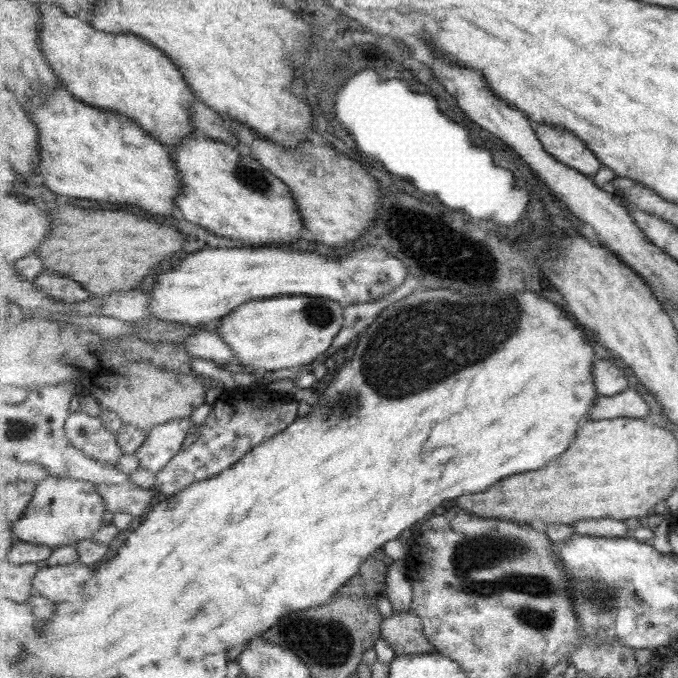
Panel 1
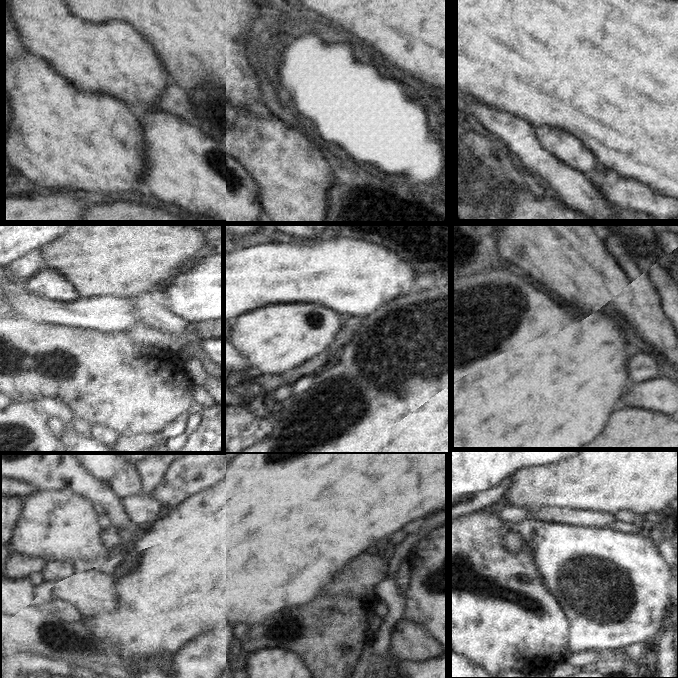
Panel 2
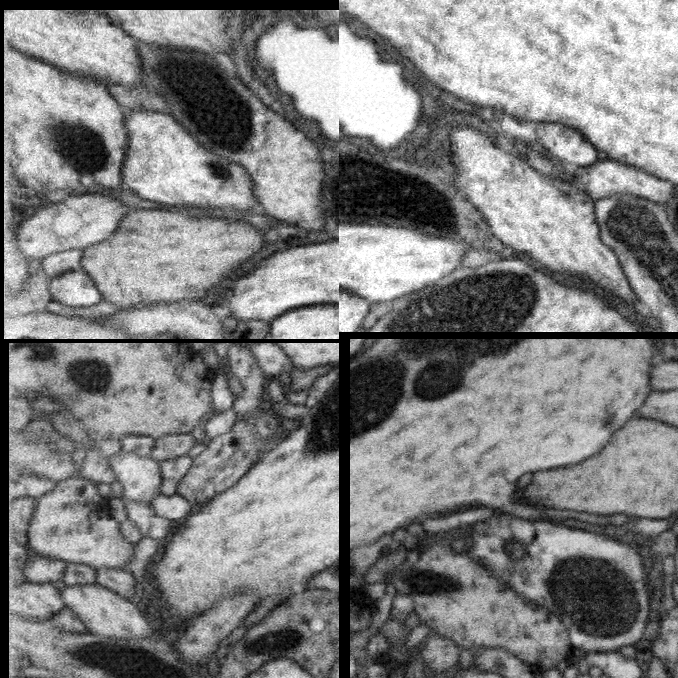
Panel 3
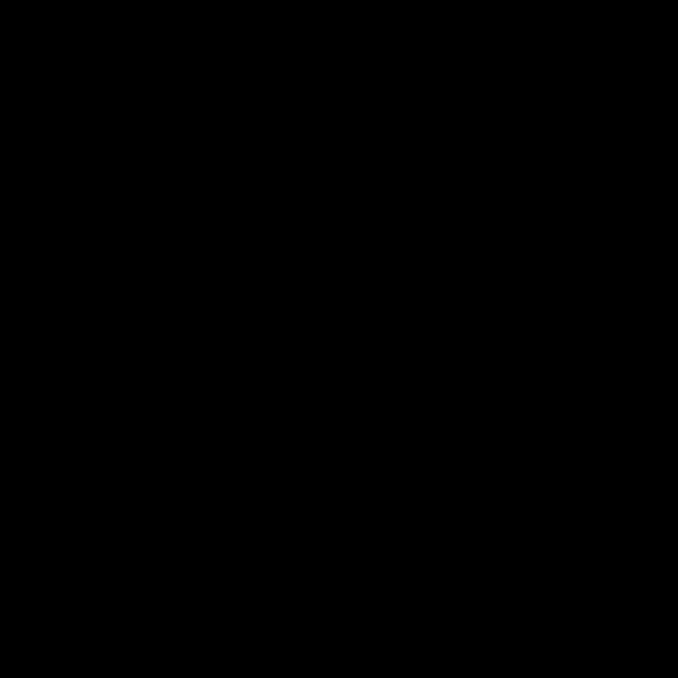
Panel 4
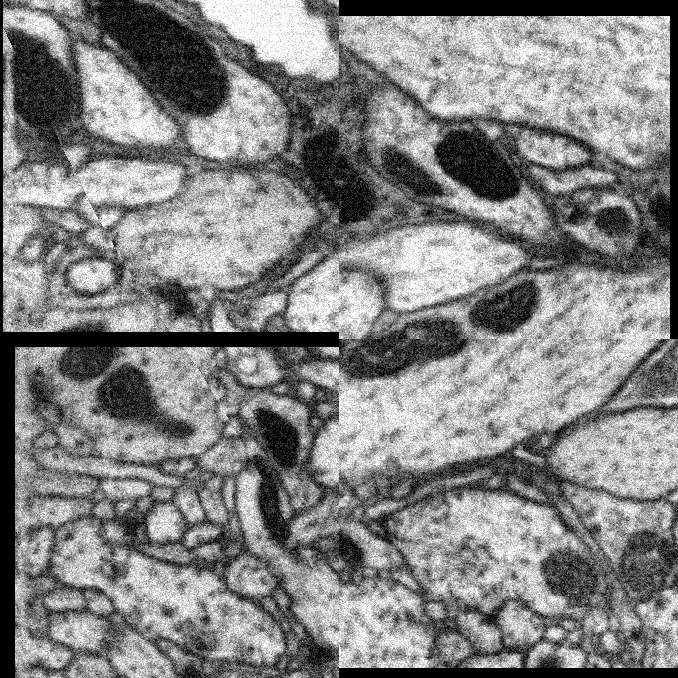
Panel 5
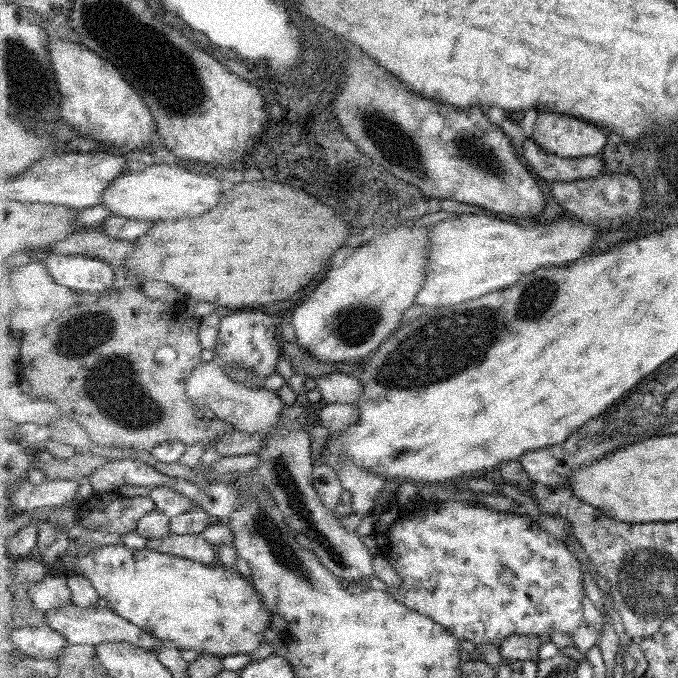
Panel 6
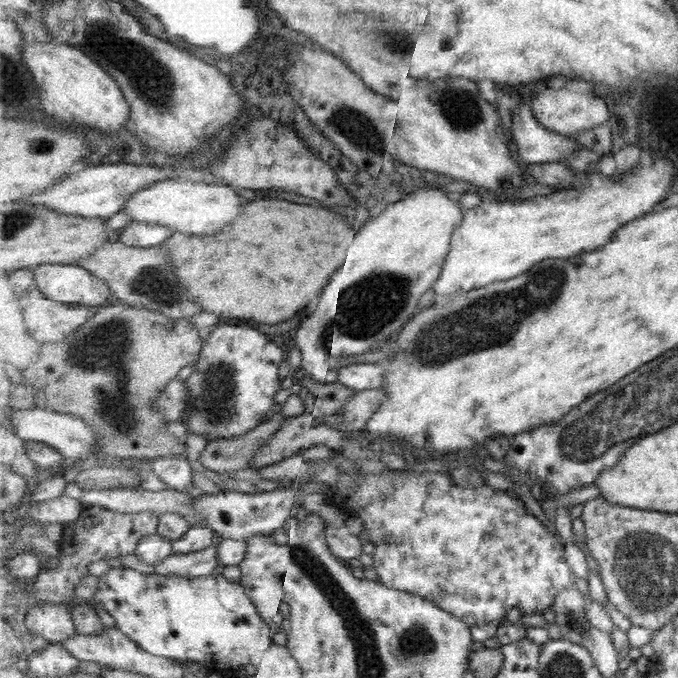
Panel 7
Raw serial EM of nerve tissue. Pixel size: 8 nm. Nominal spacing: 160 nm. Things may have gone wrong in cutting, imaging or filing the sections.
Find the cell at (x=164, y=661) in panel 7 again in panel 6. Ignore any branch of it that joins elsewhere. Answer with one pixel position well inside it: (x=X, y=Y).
(x=83, y=626)

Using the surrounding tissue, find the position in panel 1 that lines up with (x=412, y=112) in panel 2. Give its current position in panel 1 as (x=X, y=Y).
(x=428, y=113)

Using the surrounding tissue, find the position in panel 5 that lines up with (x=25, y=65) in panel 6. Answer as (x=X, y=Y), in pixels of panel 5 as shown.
(x=23, y=48)

